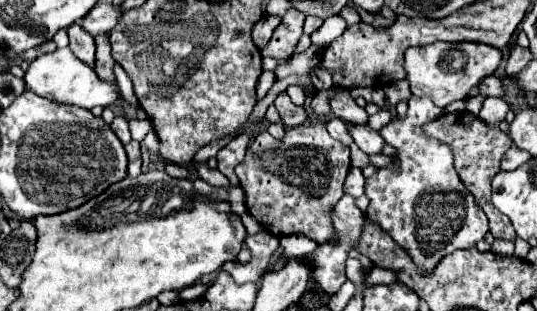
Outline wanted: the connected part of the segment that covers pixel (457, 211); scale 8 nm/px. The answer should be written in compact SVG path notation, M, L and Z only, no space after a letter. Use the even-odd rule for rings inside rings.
M412 96L408 100L406 117L404 119L396 117L386 127L380 129L382 139L396 149L394 163L384 169L376 169L376 173L366 179L366 189L364 189L366 197L370 199L370 205L364 211L364 217L370 223L378 223L378 227L384 233L388 233L412 257L420 275L430 273L438 265L438 261L442 261L442 257L454 253L456 249L474 247L488 233L488 219L484 211L474 203L472 193L464 187L462 179L458 177L458 171L454 169L452 149L428 137L422 131L424 123L438 119L442 113L444 109L438 109L429 98Z

